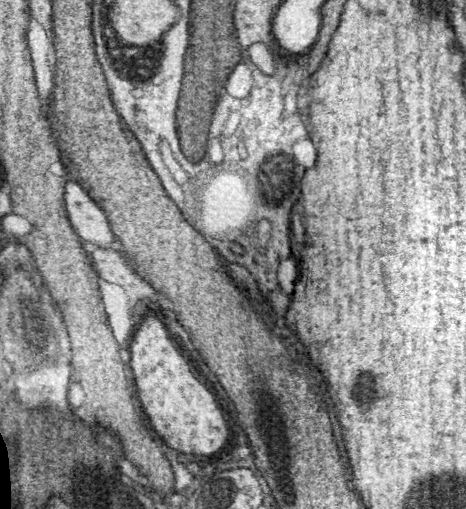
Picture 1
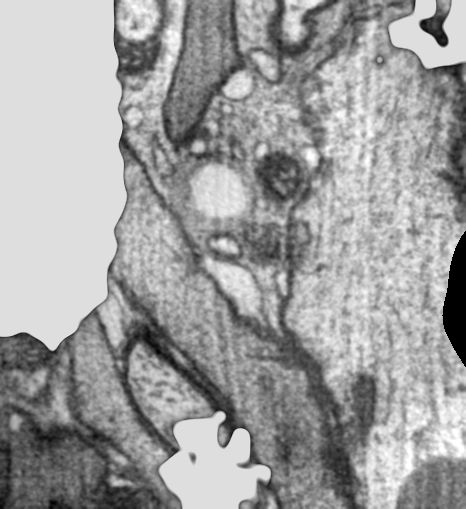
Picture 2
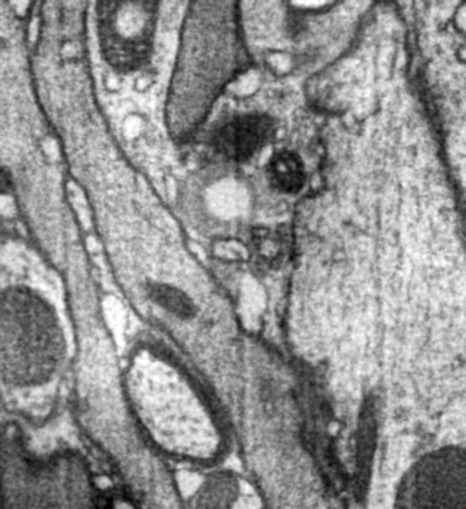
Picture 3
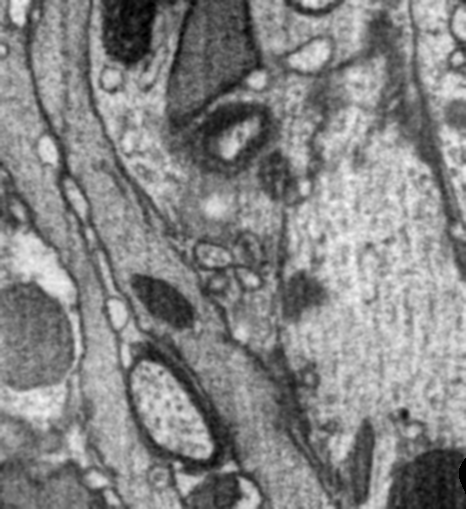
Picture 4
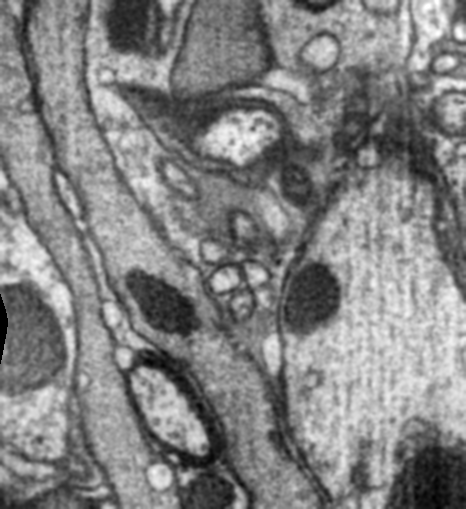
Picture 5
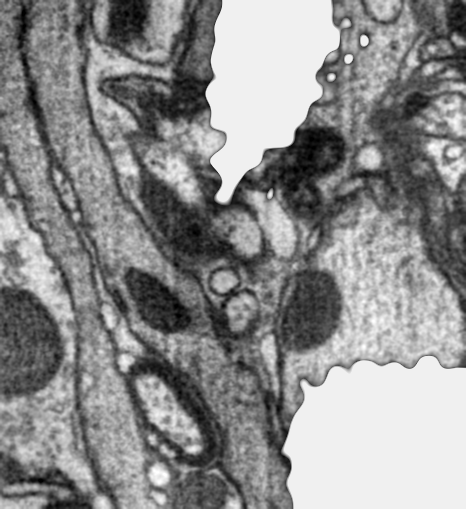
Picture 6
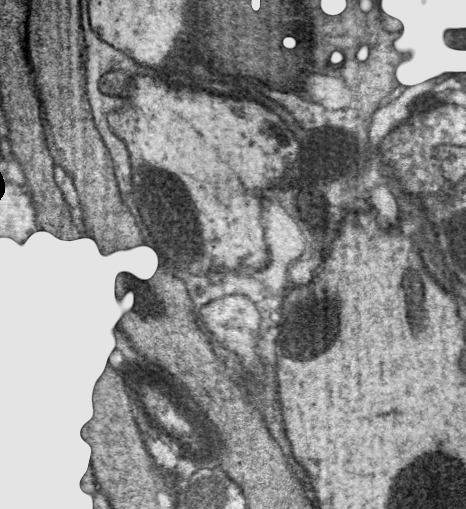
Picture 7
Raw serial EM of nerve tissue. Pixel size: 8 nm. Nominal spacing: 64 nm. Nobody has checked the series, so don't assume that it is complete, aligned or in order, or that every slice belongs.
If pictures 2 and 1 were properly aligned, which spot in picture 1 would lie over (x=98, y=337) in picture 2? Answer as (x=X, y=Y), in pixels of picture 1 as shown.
(x=104, y=331)

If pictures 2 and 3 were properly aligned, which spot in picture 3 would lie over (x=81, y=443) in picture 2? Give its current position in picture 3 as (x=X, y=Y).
(x=76, y=446)

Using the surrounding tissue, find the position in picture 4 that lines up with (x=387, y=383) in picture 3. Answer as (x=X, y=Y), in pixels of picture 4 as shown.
(x=387, y=385)

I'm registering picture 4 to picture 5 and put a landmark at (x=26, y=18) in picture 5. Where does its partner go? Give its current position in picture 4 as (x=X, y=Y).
(x=28, y=22)

